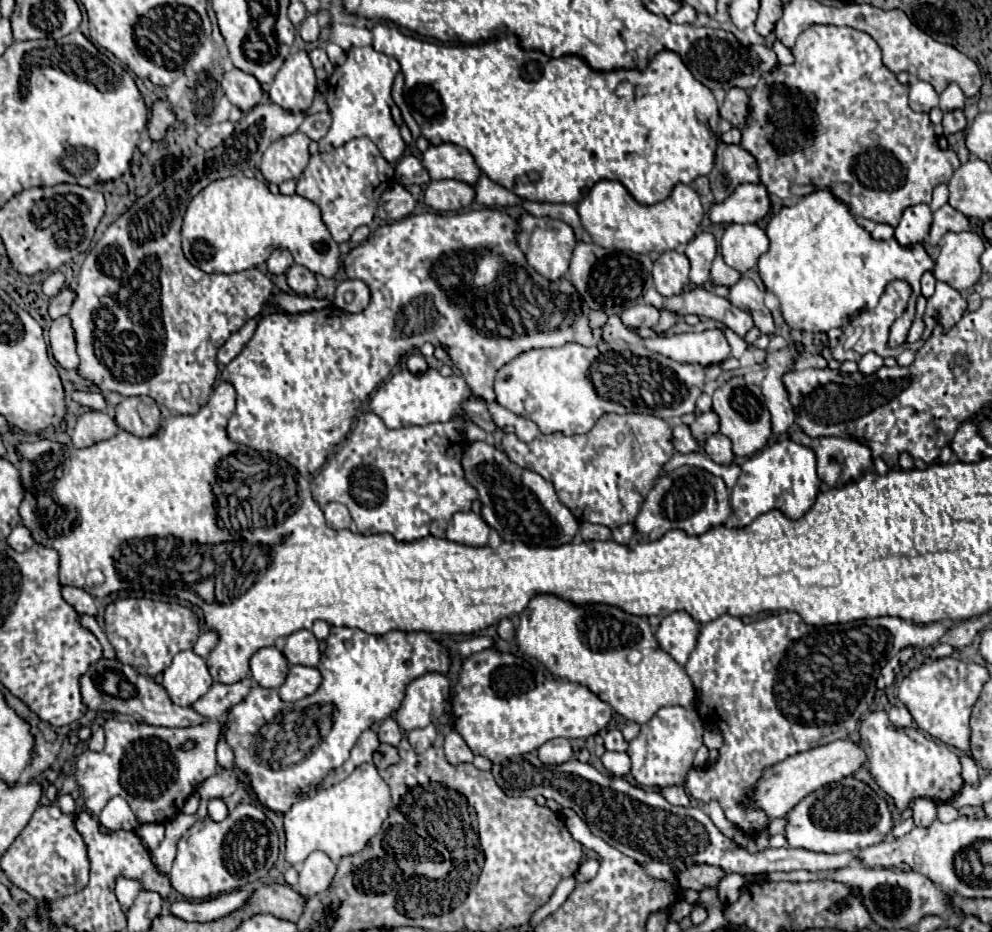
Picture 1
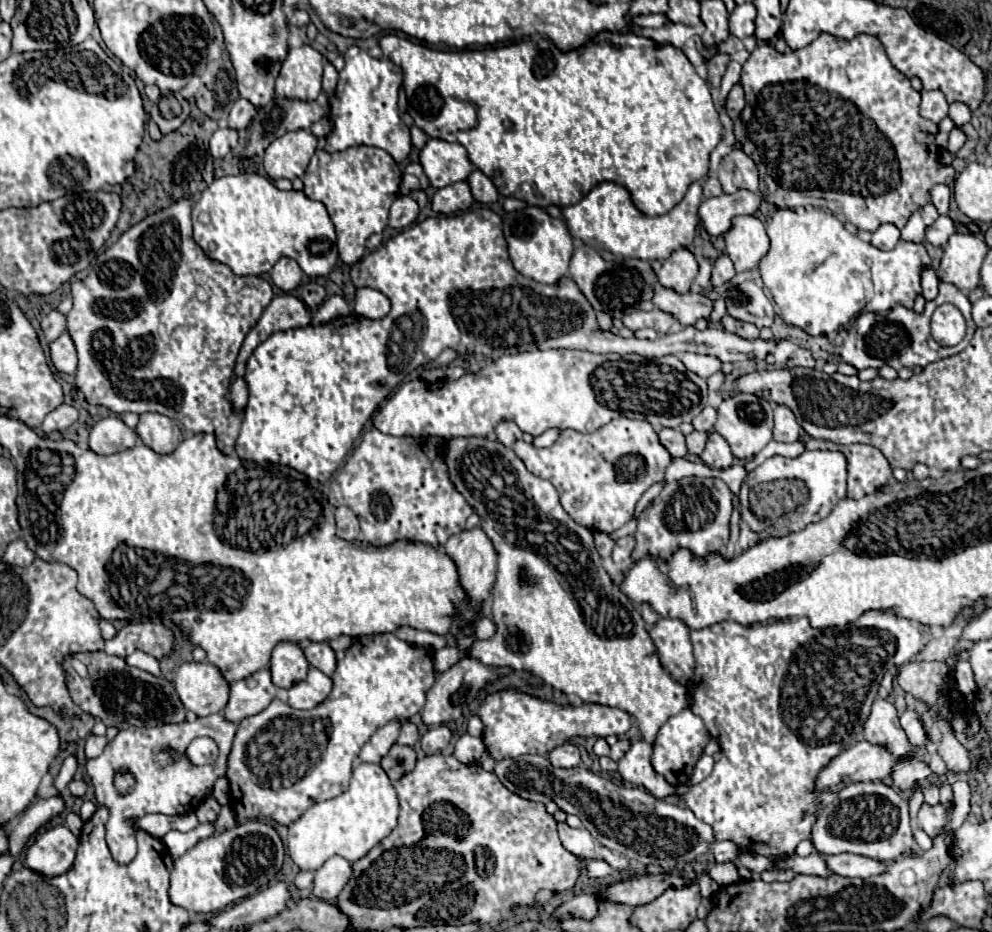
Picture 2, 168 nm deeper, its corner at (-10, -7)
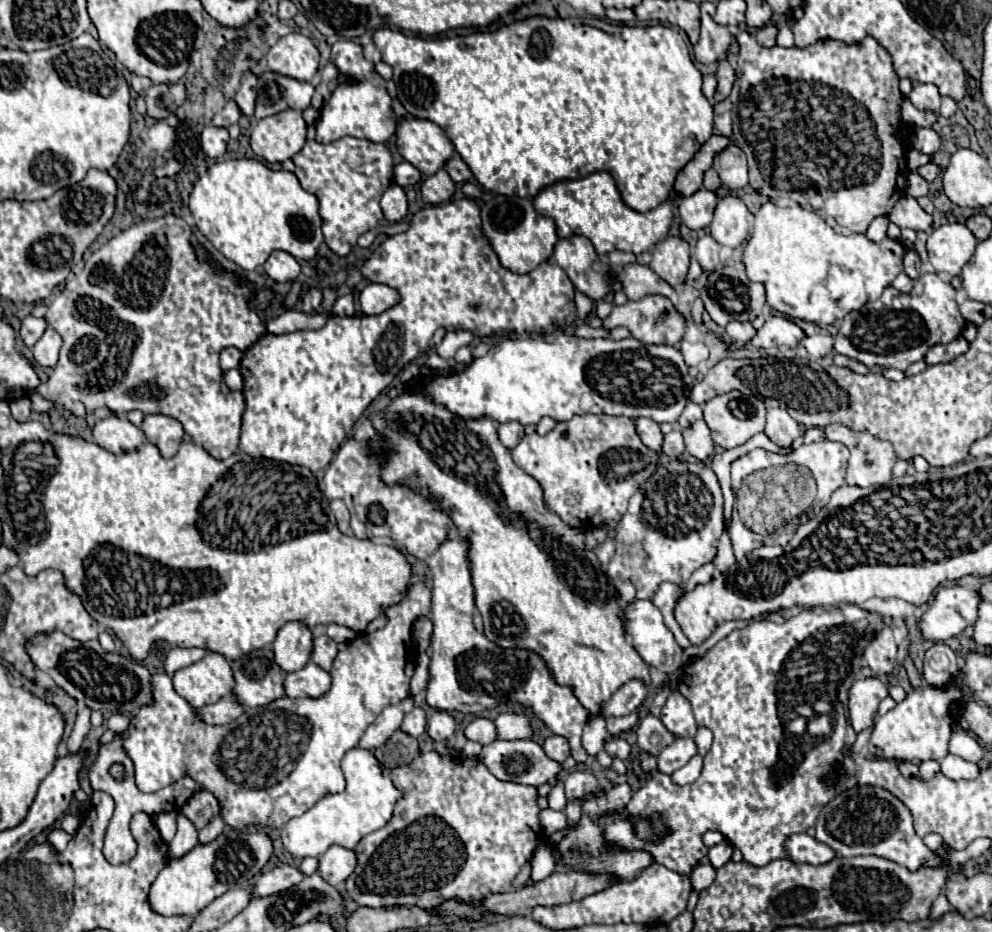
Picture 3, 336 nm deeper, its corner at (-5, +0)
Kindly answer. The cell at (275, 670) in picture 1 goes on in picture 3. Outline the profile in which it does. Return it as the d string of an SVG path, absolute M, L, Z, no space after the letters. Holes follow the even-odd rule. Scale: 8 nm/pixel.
M288 622L276 636L274 644L276 664L286 670L294 672L300 670L310 662L312 654L312 630L304 622Z

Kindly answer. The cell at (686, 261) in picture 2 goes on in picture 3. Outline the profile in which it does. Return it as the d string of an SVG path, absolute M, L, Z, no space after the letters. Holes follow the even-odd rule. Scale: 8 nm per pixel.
M668 236L662 242L654 244L650 268L670 286L684 282L688 262L690 262L690 246L684 238Z

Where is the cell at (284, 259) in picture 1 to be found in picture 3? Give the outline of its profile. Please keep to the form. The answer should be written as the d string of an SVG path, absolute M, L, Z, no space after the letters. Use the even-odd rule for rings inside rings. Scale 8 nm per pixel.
M276 250L270 254L270 258L264 264L266 274L274 280L274 282L290 282L294 278L298 278L300 274L300 264L294 256L290 256L288 252Z

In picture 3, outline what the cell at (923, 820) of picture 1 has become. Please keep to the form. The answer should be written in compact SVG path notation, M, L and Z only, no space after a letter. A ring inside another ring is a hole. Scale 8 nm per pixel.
M924 760L920 764L920 778L922 780L930 780L936 772L940 772L940 764L936 760Z

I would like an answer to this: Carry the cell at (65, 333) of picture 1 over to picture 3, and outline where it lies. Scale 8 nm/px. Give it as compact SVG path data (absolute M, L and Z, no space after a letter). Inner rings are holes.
M48 328L48 330L42 334L42 338L34 344L34 348L32 348L32 354L34 354L36 364L42 366L42 368L52 368L52 366L56 366L60 346L62 346L62 338L60 338L52 328Z

